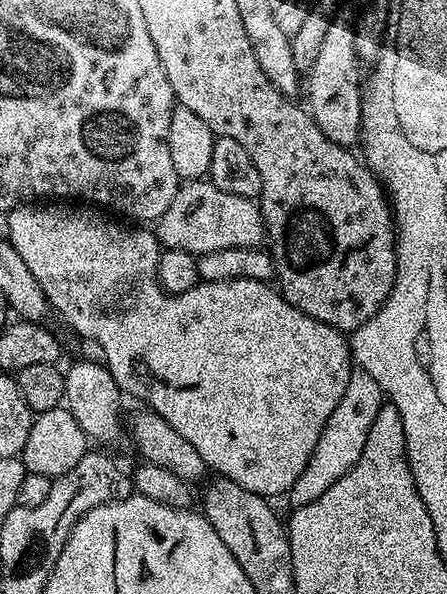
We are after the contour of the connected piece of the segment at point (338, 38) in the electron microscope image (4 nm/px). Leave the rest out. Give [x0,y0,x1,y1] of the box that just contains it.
[304,16,364,147]

